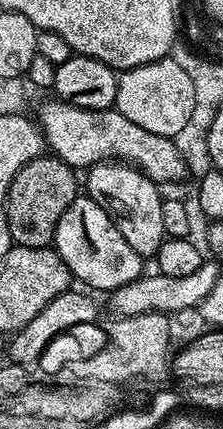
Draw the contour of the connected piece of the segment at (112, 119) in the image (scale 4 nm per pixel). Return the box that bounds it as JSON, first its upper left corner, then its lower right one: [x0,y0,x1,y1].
[38,97,184,185]

